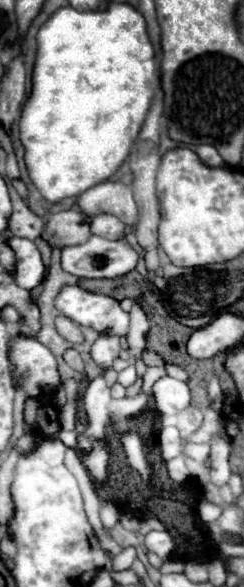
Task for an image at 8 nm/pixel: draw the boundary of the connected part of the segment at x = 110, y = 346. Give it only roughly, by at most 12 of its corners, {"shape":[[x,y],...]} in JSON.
{"shape":[[99,336],[91,356],[103,370],[121,352],[119,338]]}

